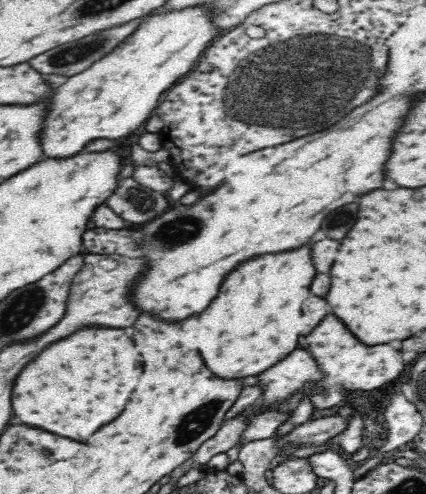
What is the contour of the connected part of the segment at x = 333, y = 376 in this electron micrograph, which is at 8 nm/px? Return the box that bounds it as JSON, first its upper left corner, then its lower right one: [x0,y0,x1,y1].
[307,314,406,413]

